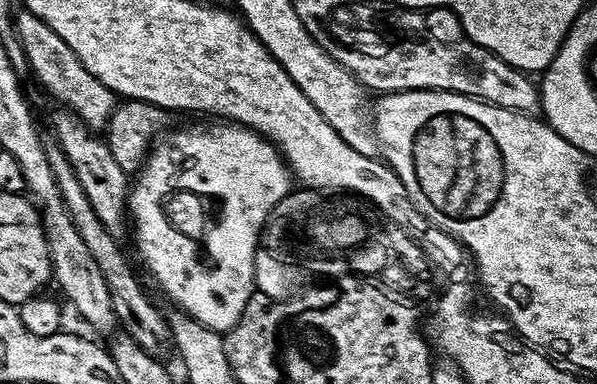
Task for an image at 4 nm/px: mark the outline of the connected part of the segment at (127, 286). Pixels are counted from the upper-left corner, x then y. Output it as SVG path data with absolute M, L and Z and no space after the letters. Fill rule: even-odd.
M44 137L43 147L45 156L49 160L49 168L53 168L53 180L57 180L57 188L61 188L61 200L81 236L85 240L85 248L89 248L89 256L101 268L101 276L105 276L105 284L111 293L111 303L115 313L115 321L121 327L122 333L128 334L142 350L152 356L163 356L169 350L171 342L170 321L151 303L149 295L143 291L143 286L127 271L123 263L123 254L119 251L116 235L111 234L97 220L97 212L93 212L93 204L89 204L89 196L85 196L85 188L81 188L81 180L77 180L77 172L69 164L65 152L59 147L54 137ZM123 325L123 326L122 326Z

